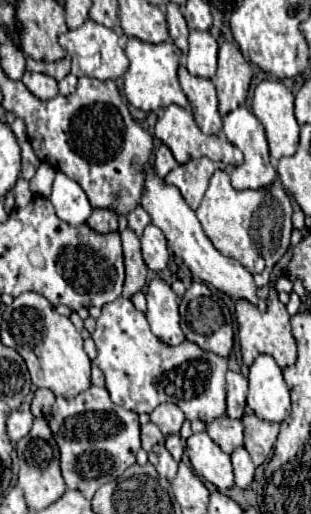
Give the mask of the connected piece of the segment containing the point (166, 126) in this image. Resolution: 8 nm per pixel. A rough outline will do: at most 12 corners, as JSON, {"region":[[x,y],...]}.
{"region":[[166,107],[154,135],[182,165],[208,157],[242,165],[224,137],[204,135],[190,109]]}

